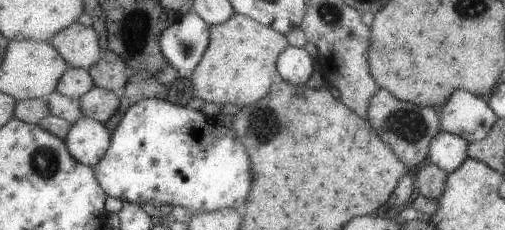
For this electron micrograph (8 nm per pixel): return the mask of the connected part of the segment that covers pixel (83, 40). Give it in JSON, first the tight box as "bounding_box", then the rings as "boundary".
{"bounding_box":[52,23,105,69],"boundary":[[[81,23],[61,30],[53,38],[52,44],[66,57],[72,67],[91,69],[96,66],[105,53],[100,44],[100,34],[96,28]]]}

